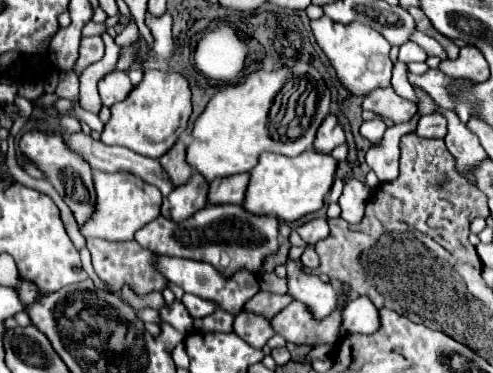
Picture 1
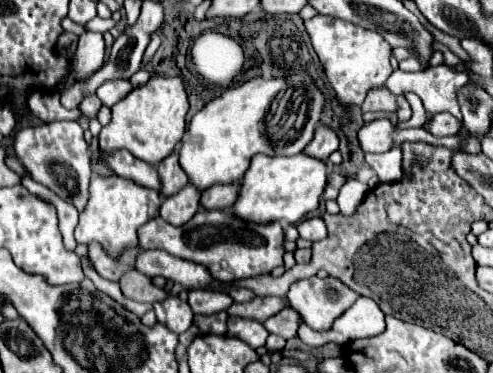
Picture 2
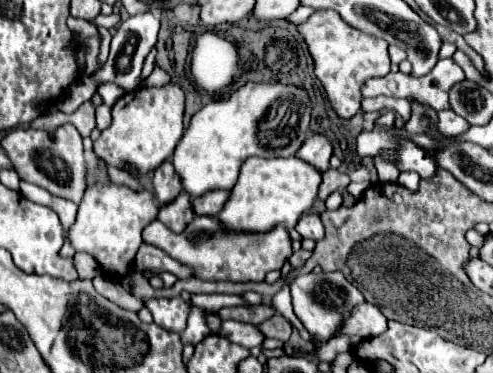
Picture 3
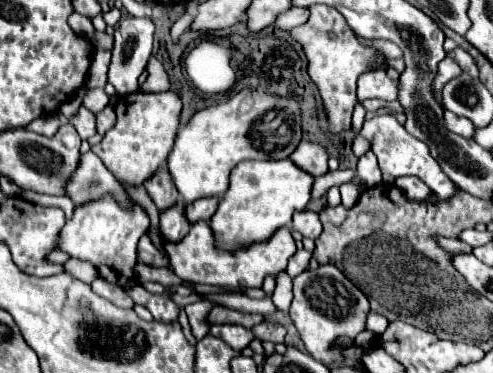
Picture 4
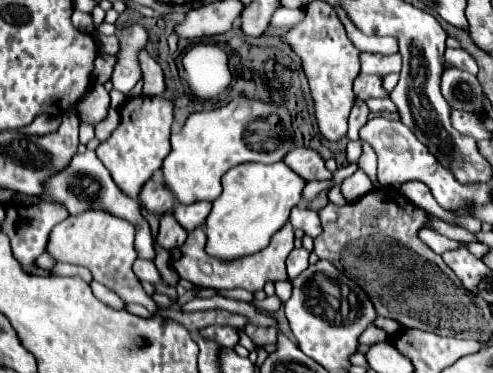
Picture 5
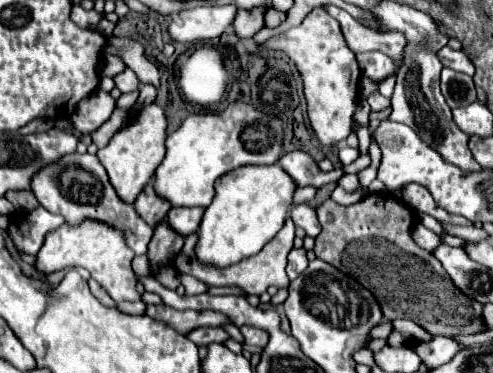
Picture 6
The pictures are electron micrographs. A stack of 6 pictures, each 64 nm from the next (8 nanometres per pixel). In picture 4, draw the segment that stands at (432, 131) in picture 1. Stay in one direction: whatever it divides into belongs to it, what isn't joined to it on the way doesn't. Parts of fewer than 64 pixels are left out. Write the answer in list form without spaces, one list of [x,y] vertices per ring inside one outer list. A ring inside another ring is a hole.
[[[446,110],[444,112],[444,120],[446,120],[446,126],[448,126],[450,132],[456,132],[456,134],[460,134],[464,138],[472,138],[474,132],[476,132],[476,126],[464,116],[456,116],[456,114]]]

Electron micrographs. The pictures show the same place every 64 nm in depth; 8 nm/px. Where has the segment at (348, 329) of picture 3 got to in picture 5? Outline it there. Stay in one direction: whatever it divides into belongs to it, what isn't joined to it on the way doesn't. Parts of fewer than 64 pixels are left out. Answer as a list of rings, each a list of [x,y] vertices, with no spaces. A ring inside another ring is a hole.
[[[376,318],[376,322],[374,322],[376,326],[380,326],[382,330],[386,330],[388,334],[398,334],[400,330],[404,330],[404,324],[396,324],[396,320],[388,320],[388,318]]]

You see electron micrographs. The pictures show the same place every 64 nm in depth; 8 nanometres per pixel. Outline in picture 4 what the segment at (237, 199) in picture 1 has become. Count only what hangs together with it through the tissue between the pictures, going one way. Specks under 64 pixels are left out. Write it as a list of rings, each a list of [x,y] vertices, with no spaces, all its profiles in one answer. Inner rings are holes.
[[[200,198],[184,206],[184,216],[186,220],[190,220],[190,224],[198,220],[210,220],[210,216],[216,212],[216,206],[218,206],[218,198]]]

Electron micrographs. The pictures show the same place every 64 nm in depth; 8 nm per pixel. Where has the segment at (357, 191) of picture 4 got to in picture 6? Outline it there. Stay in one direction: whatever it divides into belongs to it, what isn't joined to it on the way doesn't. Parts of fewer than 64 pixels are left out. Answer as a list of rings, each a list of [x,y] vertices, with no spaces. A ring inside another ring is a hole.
[[[345,174],[338,180],[337,184],[348,192],[354,192],[360,188],[357,174]]]

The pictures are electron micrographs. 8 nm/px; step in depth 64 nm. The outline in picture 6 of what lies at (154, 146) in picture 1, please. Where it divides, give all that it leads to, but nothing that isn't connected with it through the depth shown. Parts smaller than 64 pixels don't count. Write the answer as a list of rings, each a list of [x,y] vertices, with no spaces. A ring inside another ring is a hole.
[[[150,104],[136,116],[134,122],[130,122],[124,130],[120,130],[110,140],[108,146],[98,150],[98,158],[102,166],[106,168],[110,184],[114,186],[116,194],[120,194],[120,200],[126,200],[128,204],[132,204],[136,196],[144,190],[144,184],[148,184],[148,180],[154,176],[154,170],[158,168],[158,164],[162,162],[166,154],[164,140],[166,140],[164,110],[156,104]]]

